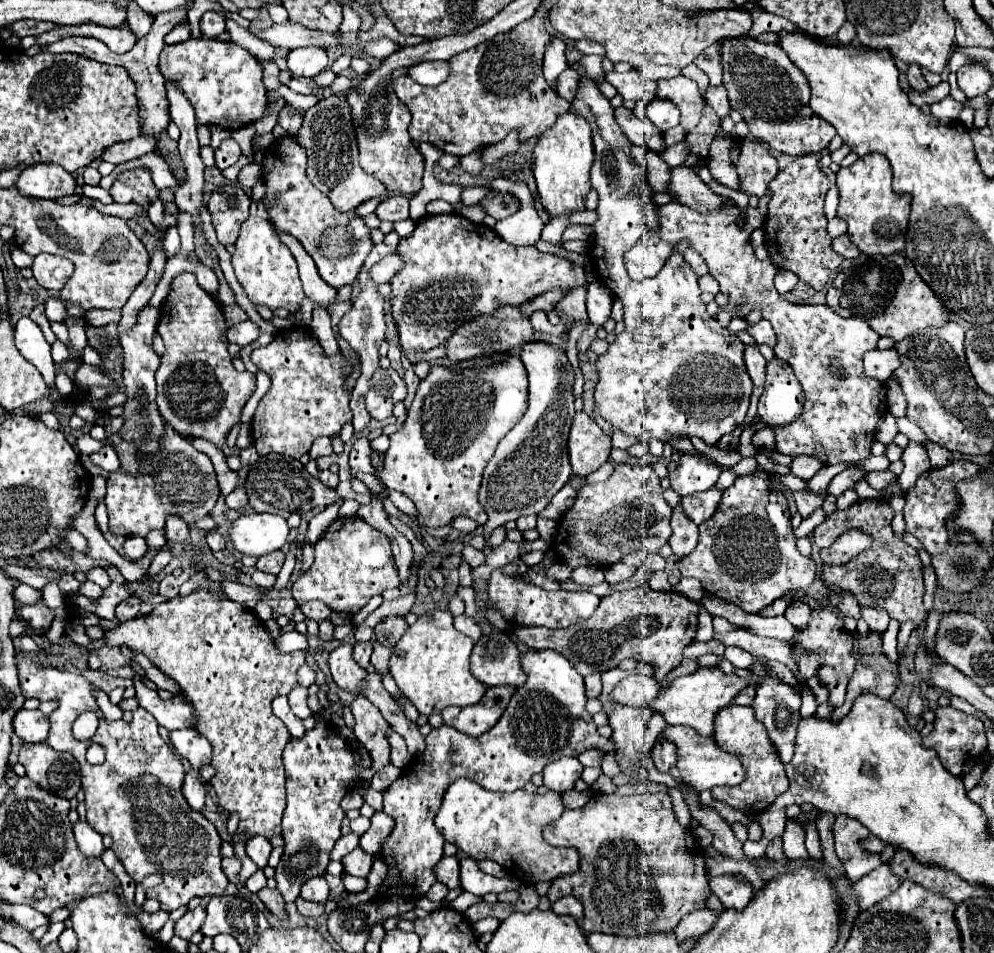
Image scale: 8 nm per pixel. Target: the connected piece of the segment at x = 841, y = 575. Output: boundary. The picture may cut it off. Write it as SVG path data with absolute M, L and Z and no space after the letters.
M860 499L852 507L844 511L834 511L826 521L822 521L814 529L814 543L822 547L830 547L842 533L850 529L860 529L872 537L872 547L858 553L844 565L822 565L820 579L824 587L832 593L852 593L862 609L876 607L896 619L898 623L912 621L914 627L926 621L926 609L922 605L924 597L924 581L922 581L922 563L918 551L906 545L892 531L894 511L884 499Z

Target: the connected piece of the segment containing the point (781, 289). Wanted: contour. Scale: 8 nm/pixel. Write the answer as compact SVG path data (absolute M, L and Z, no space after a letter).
M778 269L776 277L774 277L774 287L780 295L786 295L794 289L794 285L798 283L800 279L796 275L792 275L792 271L784 271L784 269Z

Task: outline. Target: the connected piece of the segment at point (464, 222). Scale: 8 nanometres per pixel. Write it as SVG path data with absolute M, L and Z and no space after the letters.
M458 213L446 215L424 215L410 237L400 239L396 251L404 259L404 267L390 279L392 295L392 317L398 327L400 345L404 351L408 349L432 349L442 345L464 321L472 321L478 315L494 315L500 307L520 305L524 301L532 301L534 297L550 291L564 289L570 291L574 287L586 287L584 267L572 263L564 257L540 253L536 247L514 247L500 239L494 229L472 223Z

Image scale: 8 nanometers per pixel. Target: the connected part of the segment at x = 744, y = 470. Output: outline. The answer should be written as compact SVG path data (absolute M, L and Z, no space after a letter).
M754 457L750 458L742 458L742 460L735 465L733 468L727 468L724 466L720 466L722 471L731 470L735 472L738 476L740 475L751 475L752 473L756 473L758 471L758 465L756 459Z

